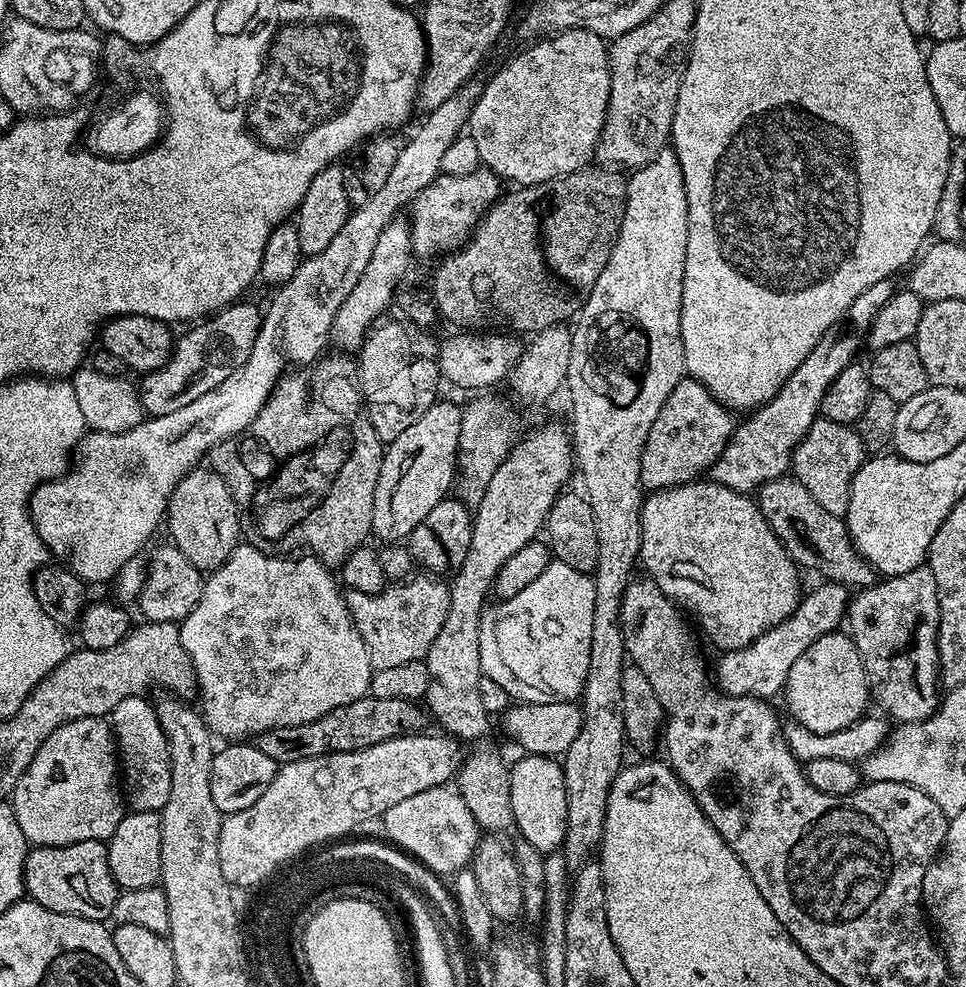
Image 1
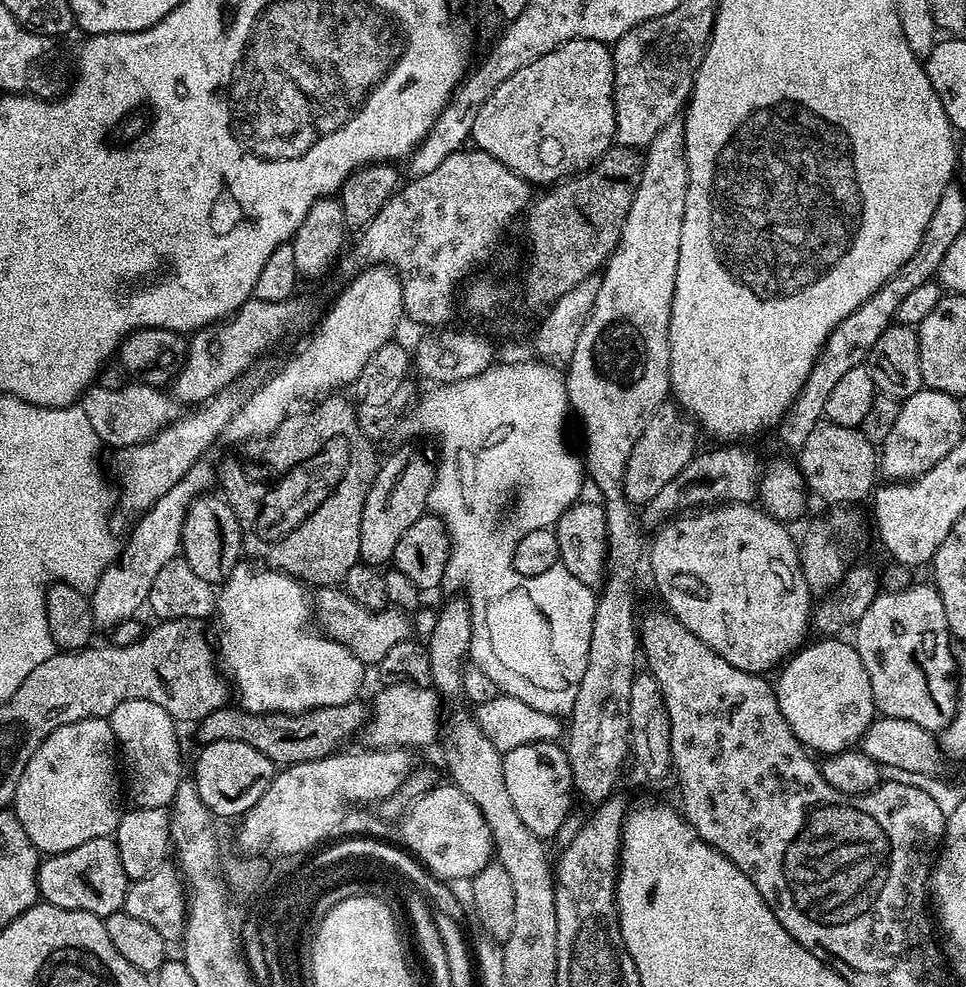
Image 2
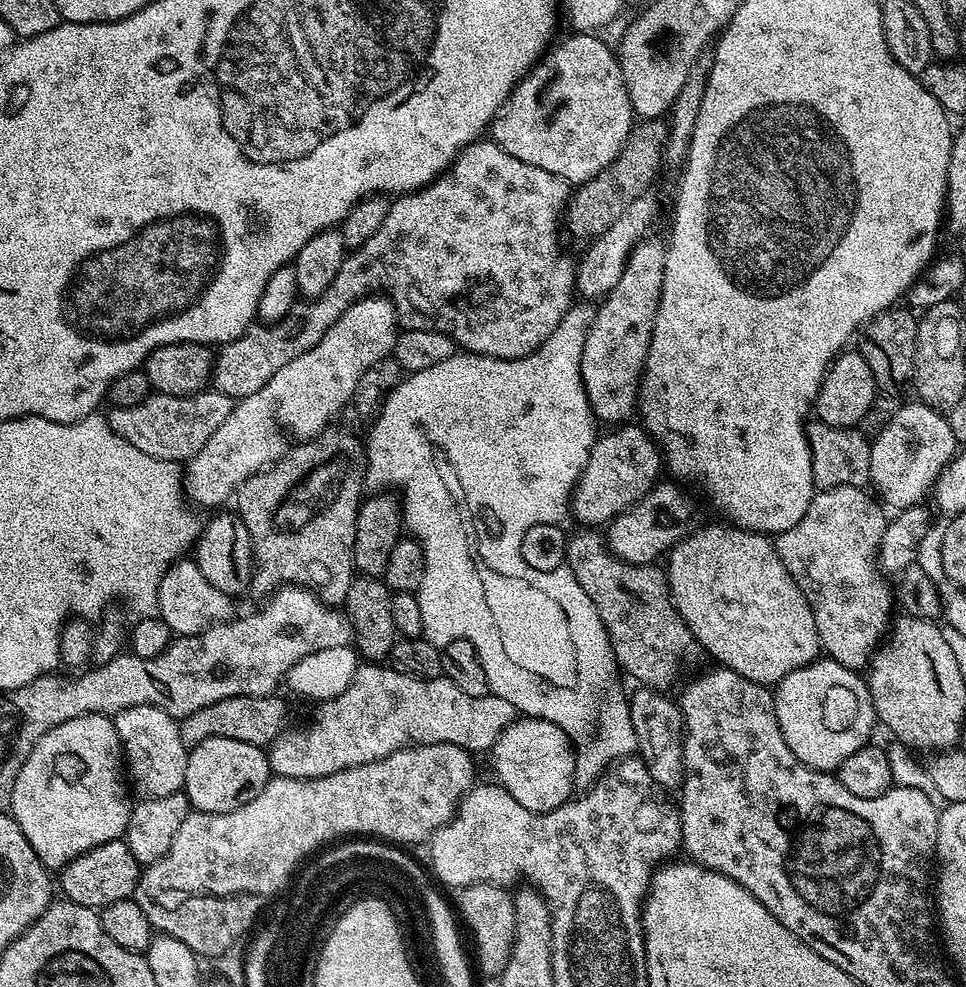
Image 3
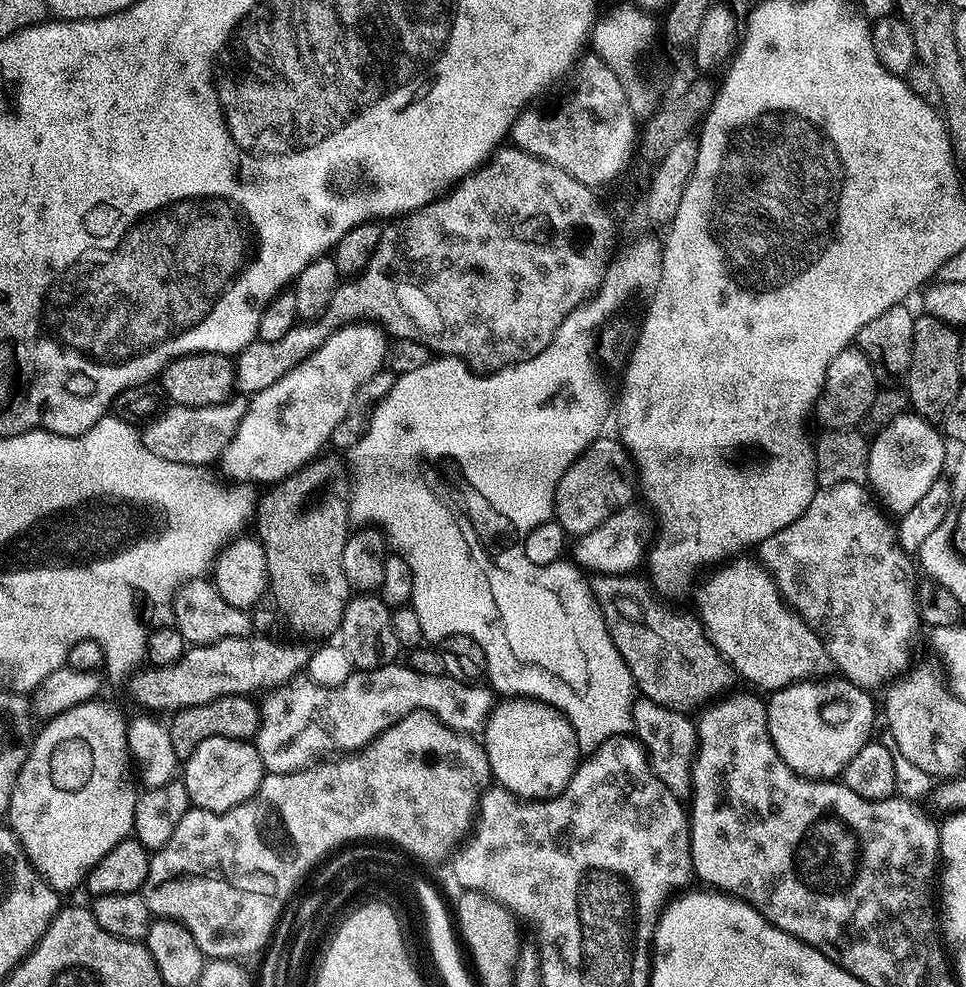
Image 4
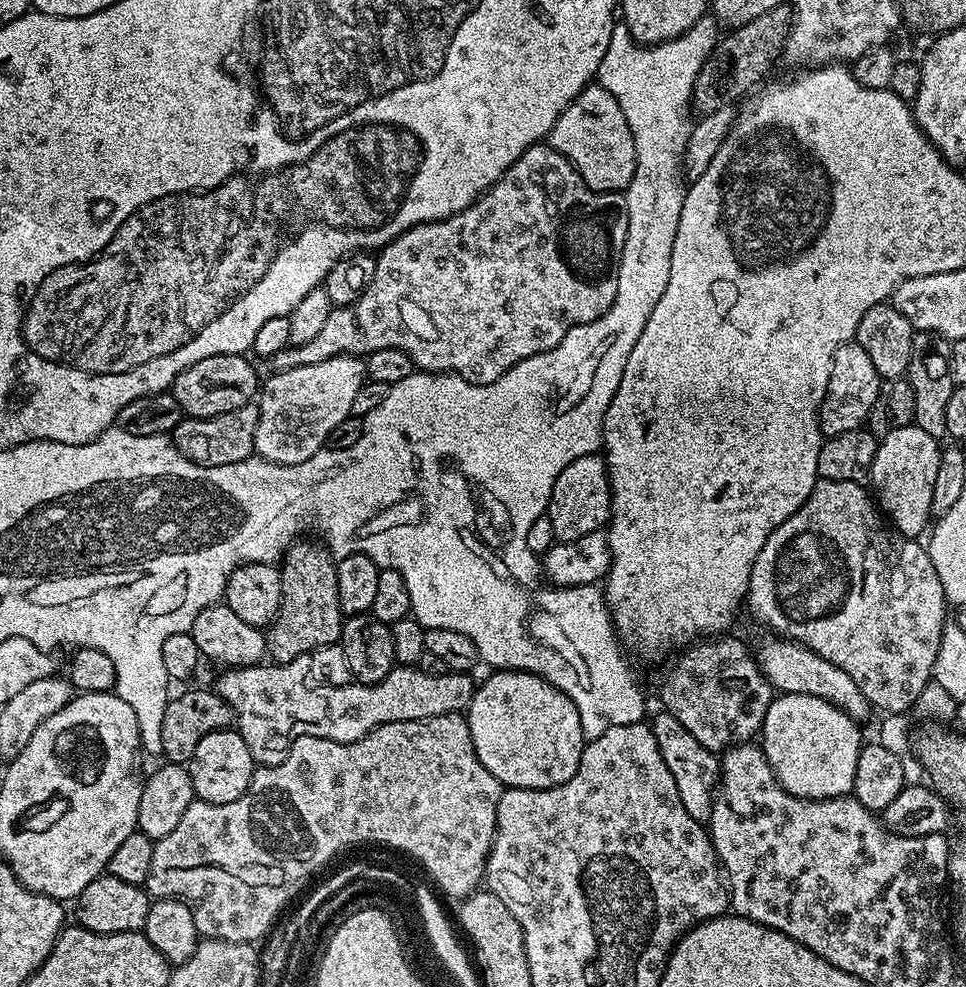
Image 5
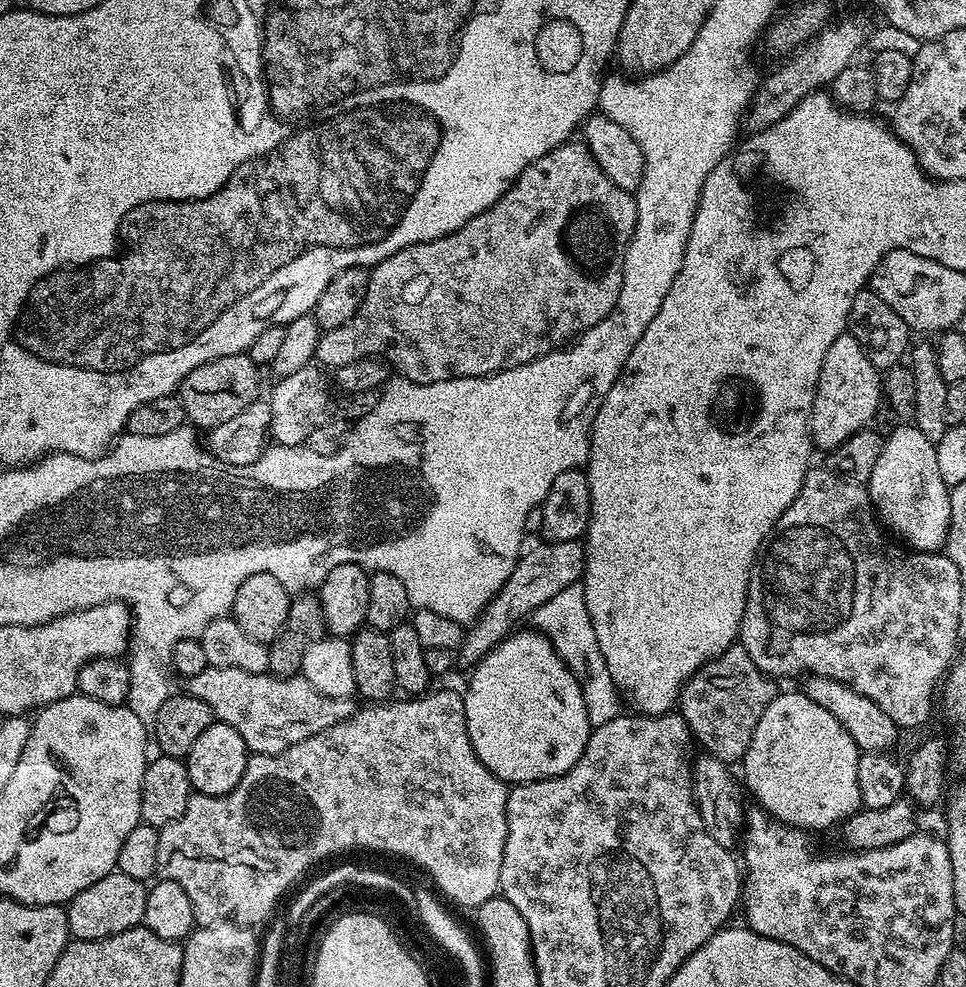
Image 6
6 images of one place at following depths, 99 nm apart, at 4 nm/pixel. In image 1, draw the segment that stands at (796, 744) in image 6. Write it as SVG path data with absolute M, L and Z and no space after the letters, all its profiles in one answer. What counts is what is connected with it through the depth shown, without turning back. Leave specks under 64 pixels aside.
M837 630L818 638L791 666L783 698L792 715L789 717L814 734L834 734L865 715L870 705L868 675L851 635Z

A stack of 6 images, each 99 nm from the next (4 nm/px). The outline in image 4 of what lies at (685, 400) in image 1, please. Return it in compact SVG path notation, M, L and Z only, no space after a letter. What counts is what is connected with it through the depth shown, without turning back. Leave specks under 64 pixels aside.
M601 434L571 466L564 471L556 484L556 506L554 520L564 528L569 537L590 534L610 514L619 508L629 507L634 496L634 468L630 463L628 451L619 439Z

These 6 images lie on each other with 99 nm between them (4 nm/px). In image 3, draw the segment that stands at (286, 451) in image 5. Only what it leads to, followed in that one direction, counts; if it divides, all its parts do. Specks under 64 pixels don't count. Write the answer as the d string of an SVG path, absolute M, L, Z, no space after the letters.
M373 294L354 302L354 306L350 306L350 310L346 310L346 314L342 314L342 318L338 318L338 322L334 322L326 334L322 334L322 342L318 342L318 346L286 362L286 366L282 366L282 370L278 370L278 374L274 374L274 378L270 378L262 390L254 390L254 394L243 397L233 407L230 418L226 418L226 422L214 430L210 442L198 450L195 458L187 461L182 472L185 497L197 509L216 508L227 500L229 503L235 497L236 489L245 487L257 472L263 472L275 460L282 458L282 454L286 454L293 444L312 440L325 431L335 421L332 419L351 401L362 374L366 374L366 370L370 370L379 360L387 360L393 355L397 335L396 307L387 296Z

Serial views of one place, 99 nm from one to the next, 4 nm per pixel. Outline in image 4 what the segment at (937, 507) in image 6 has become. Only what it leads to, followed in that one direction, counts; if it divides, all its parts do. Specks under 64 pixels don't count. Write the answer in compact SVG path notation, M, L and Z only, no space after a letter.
M915 414L894 418L894 422L876 433L868 449L868 484L875 499L889 513L897 512L896 516L900 518L918 507L930 486L941 479L944 444L945 437L933 421Z

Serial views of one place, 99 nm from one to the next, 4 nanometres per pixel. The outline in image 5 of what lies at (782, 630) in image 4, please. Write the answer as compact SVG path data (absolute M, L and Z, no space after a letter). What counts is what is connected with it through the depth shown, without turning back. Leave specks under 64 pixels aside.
M771 638L760 644L760 649L755 649L756 663L760 665L764 677L772 683L773 689L780 694L807 694L814 698L822 698L834 706L838 706L851 720L864 722L868 715L874 712L868 703L866 694L858 690L854 678L846 674L846 670L838 670L834 662L826 662L814 650L806 646L796 644L792 640L783 638Z

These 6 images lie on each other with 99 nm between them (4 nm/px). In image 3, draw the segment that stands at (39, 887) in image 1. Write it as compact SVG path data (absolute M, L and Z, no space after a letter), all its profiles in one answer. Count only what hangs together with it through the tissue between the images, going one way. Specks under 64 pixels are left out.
M122 838L111 840L102 846L94 846L86 854L74 858L65 868L59 869L58 888L63 899L72 900L78 906L97 910L110 906L110 902L122 902L135 893L142 865L130 854L130 846Z

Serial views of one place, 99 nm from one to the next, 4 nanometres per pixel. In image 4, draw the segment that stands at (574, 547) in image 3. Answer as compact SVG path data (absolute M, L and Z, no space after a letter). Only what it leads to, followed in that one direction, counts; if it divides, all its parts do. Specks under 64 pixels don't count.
M636 574L593 575L590 583L604 615L606 630L610 630L610 638L618 646L618 654L626 662L639 695L658 702L658 706L685 714L727 697L738 677L724 655L713 646L704 625L695 615L683 616L659 604L662 602L657 595L638 577Z

